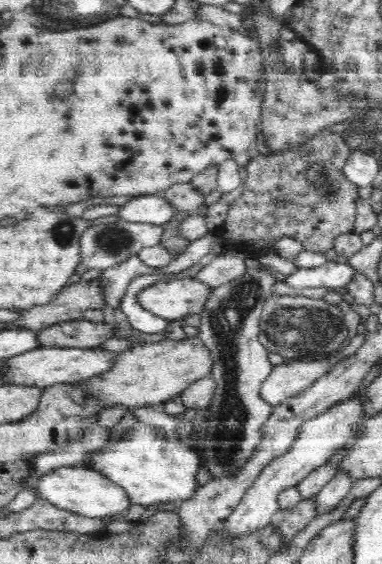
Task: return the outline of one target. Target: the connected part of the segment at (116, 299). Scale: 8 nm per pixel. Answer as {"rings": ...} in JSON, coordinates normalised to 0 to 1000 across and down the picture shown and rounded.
{"rings":[[[343,456],[332,465],[270,479],[259,491],[275,505],[275,535],[296,546],[312,546],[317,528],[327,525],[343,496],[377,486],[380,470],[359,457]]]}

